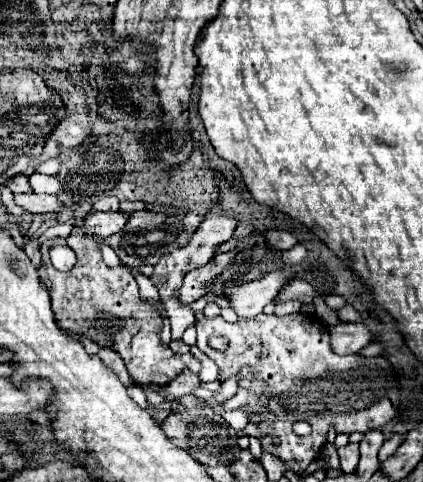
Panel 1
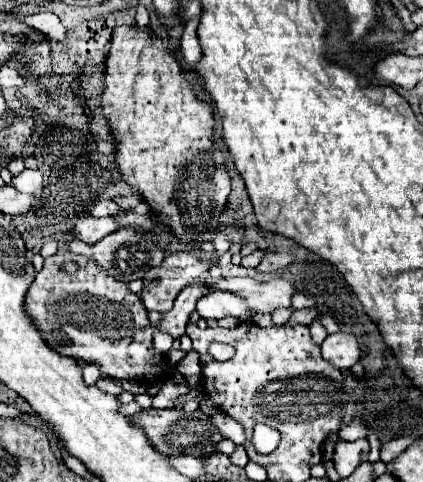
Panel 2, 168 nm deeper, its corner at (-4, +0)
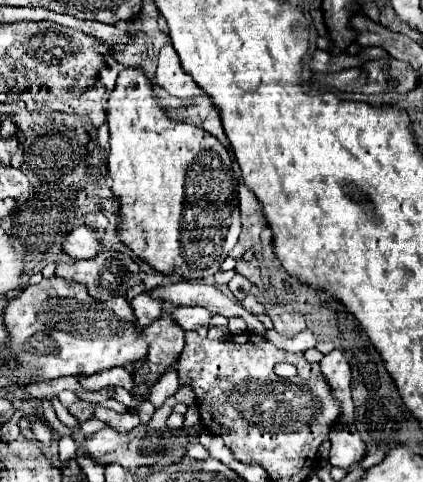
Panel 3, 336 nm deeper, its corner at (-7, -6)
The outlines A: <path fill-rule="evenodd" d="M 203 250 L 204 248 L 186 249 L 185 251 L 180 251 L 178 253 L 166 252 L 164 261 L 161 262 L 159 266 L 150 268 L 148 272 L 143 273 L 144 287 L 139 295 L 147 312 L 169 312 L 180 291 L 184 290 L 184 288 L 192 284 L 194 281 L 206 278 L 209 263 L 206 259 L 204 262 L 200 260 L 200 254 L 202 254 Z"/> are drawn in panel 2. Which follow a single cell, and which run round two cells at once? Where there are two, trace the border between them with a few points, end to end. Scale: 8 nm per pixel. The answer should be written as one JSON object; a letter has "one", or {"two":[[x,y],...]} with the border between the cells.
{"A":"one"}

